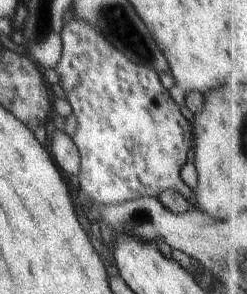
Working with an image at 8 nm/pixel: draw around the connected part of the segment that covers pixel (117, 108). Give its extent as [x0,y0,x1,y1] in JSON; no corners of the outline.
[55,18,197,208]

